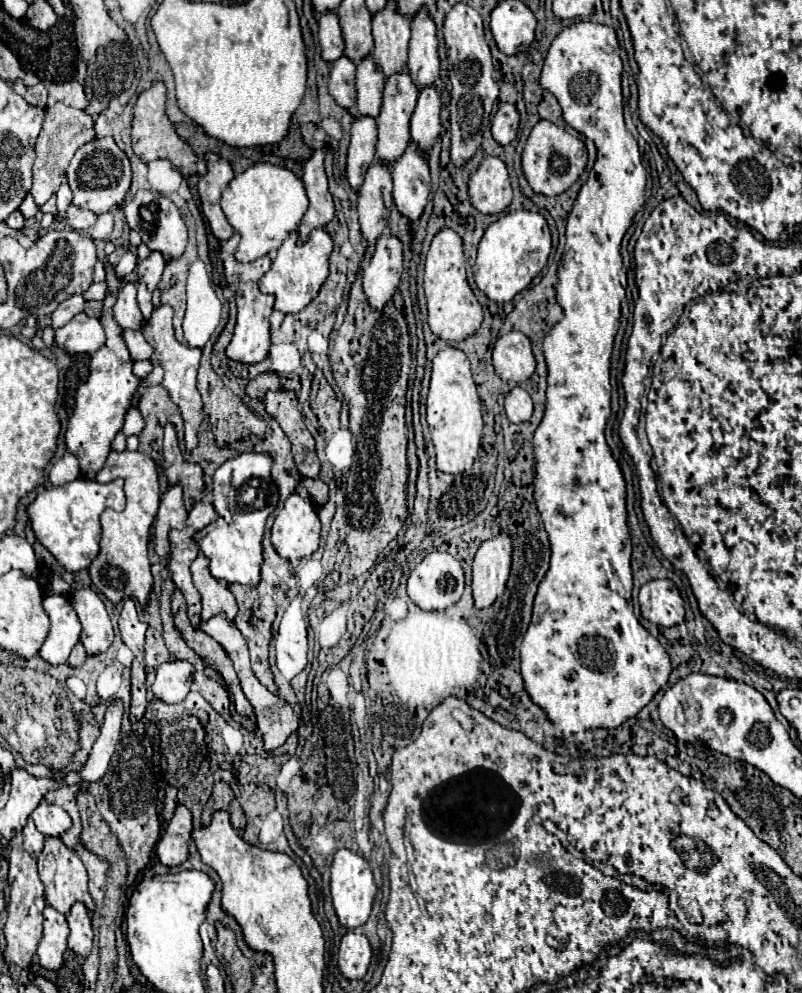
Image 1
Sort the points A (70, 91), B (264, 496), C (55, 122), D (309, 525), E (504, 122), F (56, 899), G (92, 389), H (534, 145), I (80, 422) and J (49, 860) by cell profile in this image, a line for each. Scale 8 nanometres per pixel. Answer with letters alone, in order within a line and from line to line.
A
B
C
D
E
F J
G I
H

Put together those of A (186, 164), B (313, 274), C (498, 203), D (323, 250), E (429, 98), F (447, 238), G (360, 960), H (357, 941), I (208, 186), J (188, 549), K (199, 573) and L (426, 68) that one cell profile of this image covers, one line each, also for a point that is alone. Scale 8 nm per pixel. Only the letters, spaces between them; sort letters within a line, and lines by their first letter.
A
B D
C
E
F
G H
I
J
K
L

